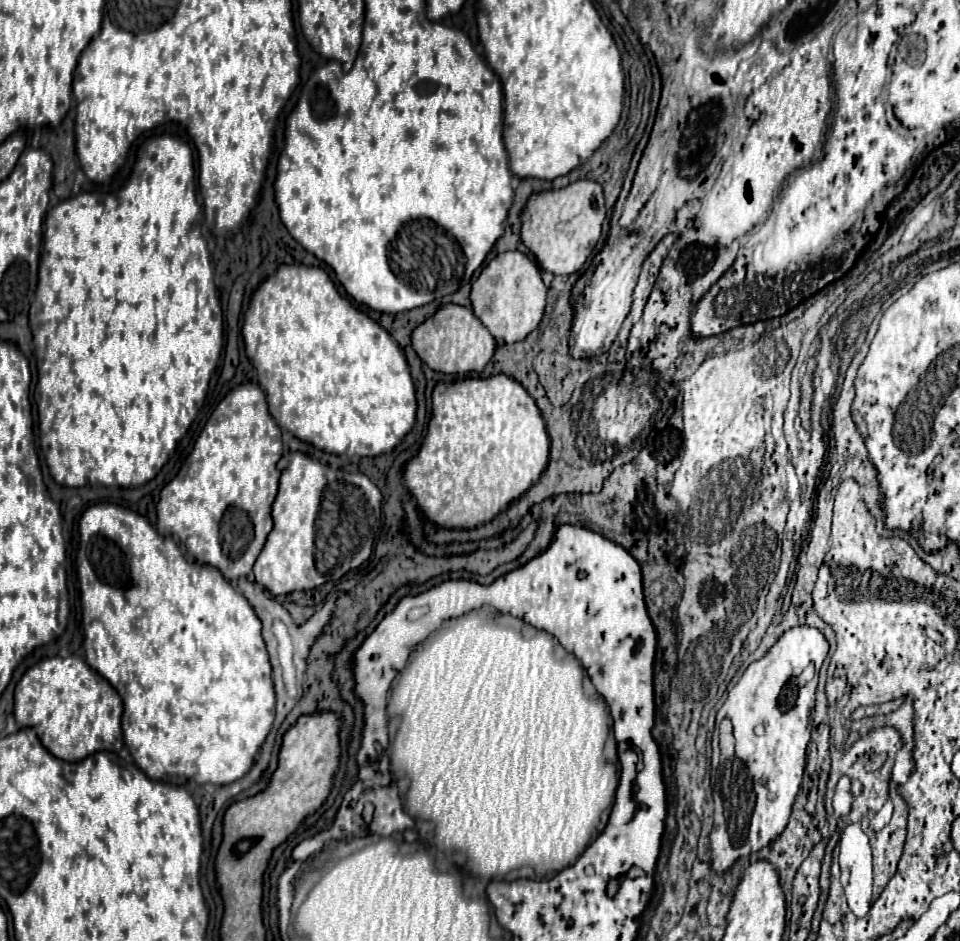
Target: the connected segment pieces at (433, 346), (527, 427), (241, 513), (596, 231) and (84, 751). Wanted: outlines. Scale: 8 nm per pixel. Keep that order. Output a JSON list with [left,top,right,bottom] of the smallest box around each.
[[412,305,496,375],[404,375,550,529],[156,383,282,581],[522,181,606,275],[14,655,124,763]]

